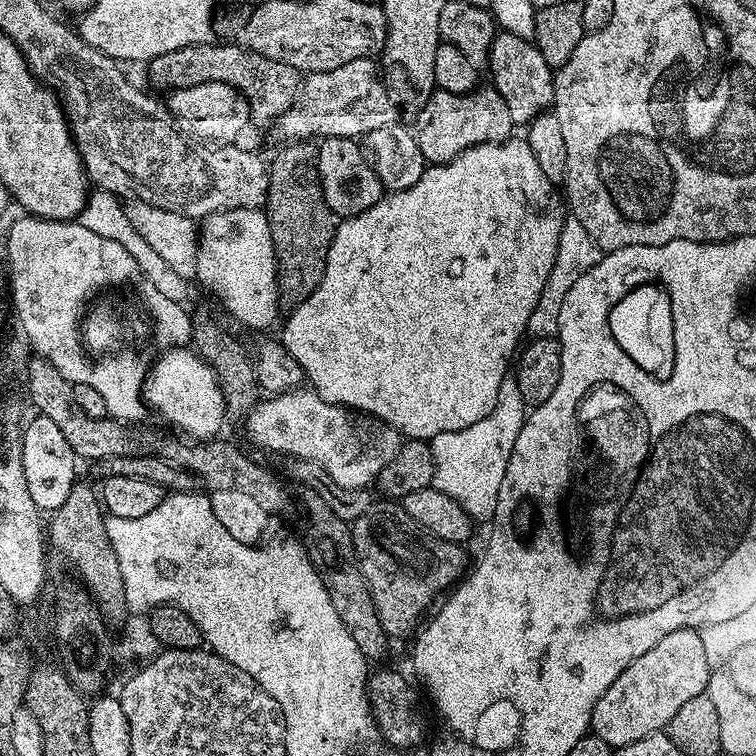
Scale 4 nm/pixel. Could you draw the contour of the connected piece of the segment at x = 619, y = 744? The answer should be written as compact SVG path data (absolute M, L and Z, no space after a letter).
M679 628L653 649L641 652L614 682L592 708L591 731L602 738L613 749L623 748L638 738L667 729L674 714L690 702L690 698L702 696L708 690L710 675L709 659L699 631L694 628Z

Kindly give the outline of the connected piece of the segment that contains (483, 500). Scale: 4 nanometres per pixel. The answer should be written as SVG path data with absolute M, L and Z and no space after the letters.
M505 382L500 388L498 402L486 418L457 432L438 434L430 442L432 461L431 487L450 494L468 511L469 515L491 521L498 502L498 486L506 474L514 442L524 425L526 405L519 383Z

